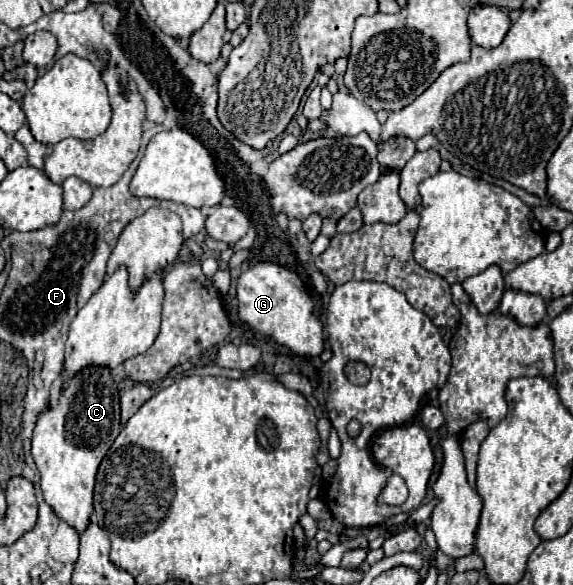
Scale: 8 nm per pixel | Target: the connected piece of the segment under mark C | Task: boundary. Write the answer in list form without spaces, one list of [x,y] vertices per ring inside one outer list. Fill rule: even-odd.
[[[109,367],[81,369],[63,385],[57,403],[37,415],[31,453],[41,475],[45,503],[77,531],[83,531],[89,523],[95,473],[119,431],[119,385],[111,377]]]

